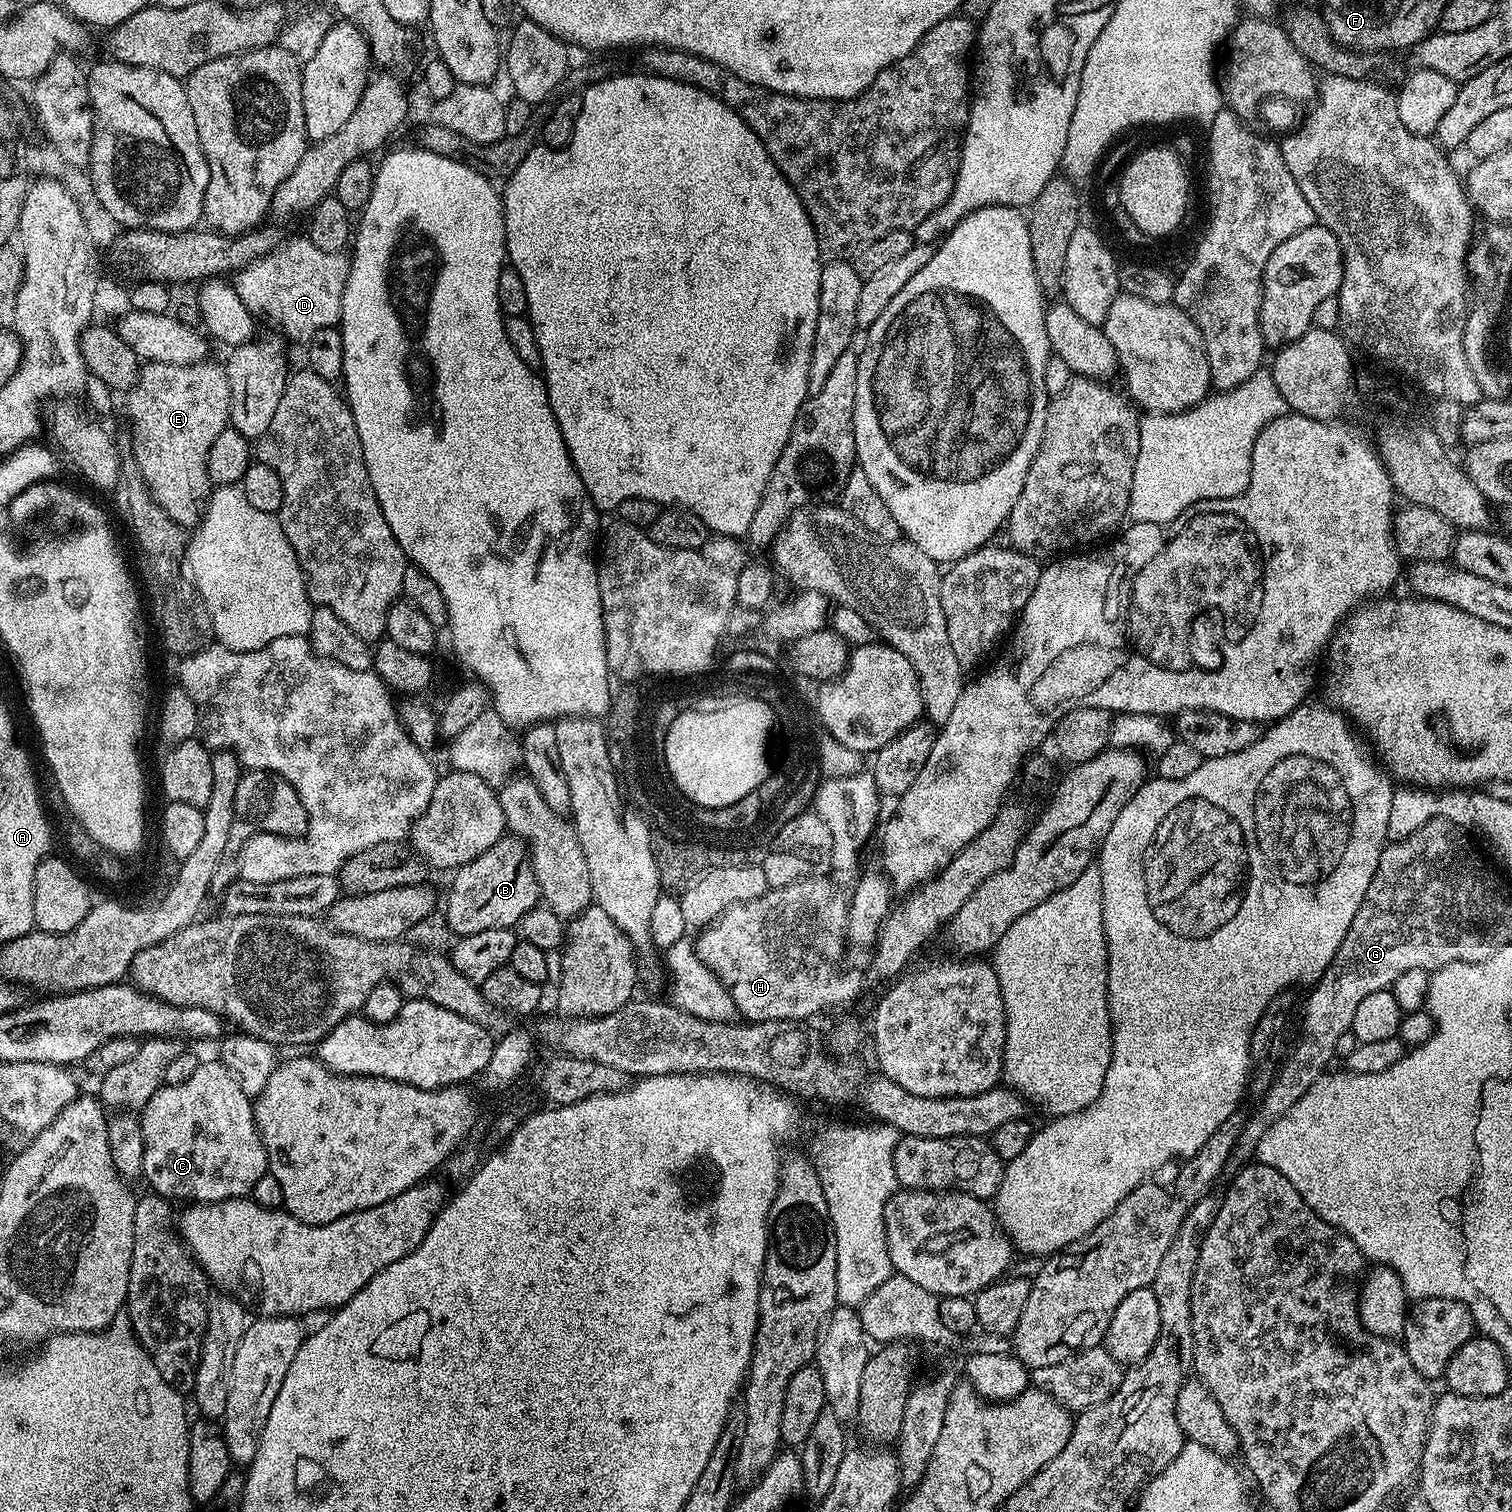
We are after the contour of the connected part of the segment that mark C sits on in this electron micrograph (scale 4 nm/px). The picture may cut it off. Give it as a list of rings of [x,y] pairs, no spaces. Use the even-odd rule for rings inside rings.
[[[205,1059],[186,1078],[186,1082],[161,1084],[160,1089],[146,1102],[139,1113],[144,1139],[143,1179],[153,1193],[165,1198],[177,1196],[184,1202],[213,1204],[223,1200],[239,1200],[254,1190],[258,1178],[269,1175],[268,1155],[260,1132],[256,1129],[256,1119],[252,1109],[253,1101],[242,1090],[242,1086],[232,1076],[232,1071],[220,1063],[219,1059]]]

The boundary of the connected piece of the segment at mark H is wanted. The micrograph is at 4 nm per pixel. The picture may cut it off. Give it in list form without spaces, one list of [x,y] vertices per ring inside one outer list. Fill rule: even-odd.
[[[827,875],[811,876],[781,888],[774,888],[762,893],[758,898],[750,898],[750,902],[742,902],[738,906],[730,906],[713,924],[708,925],[695,937],[694,943],[698,958],[720,980],[722,986],[734,1000],[737,1013],[748,1022],[770,1022],[771,1020],[794,1020],[797,1022],[811,1021],[811,1016],[824,1012],[827,1008],[838,1008],[850,1000],[856,1000],[864,992],[864,976],[860,972],[847,972],[844,969],[844,948],[846,949],[846,929],[848,927],[849,897]]]

